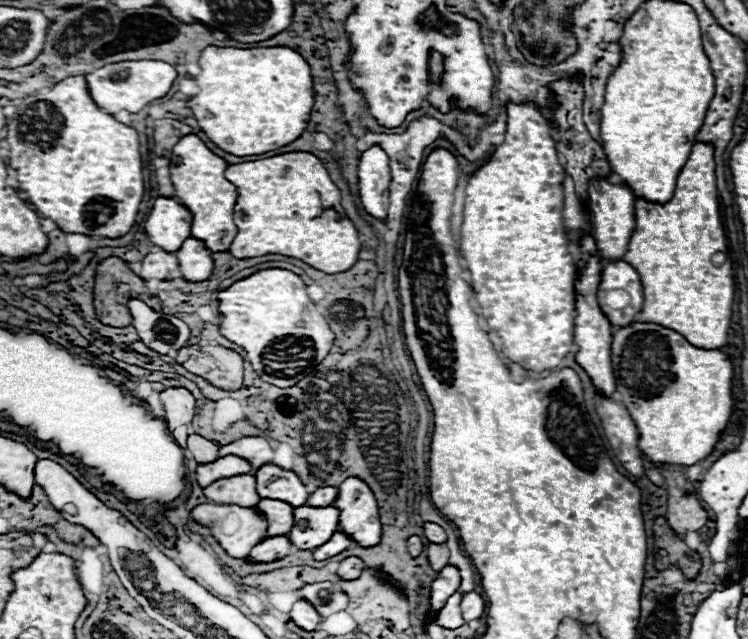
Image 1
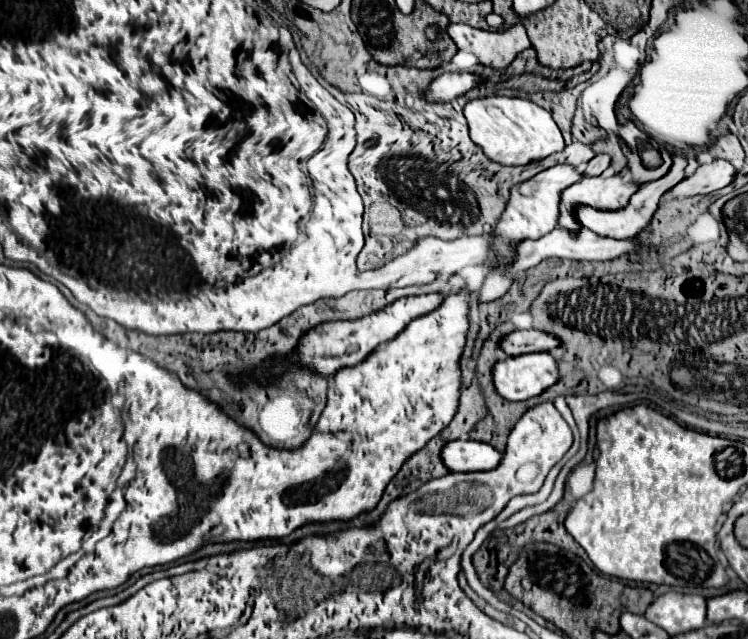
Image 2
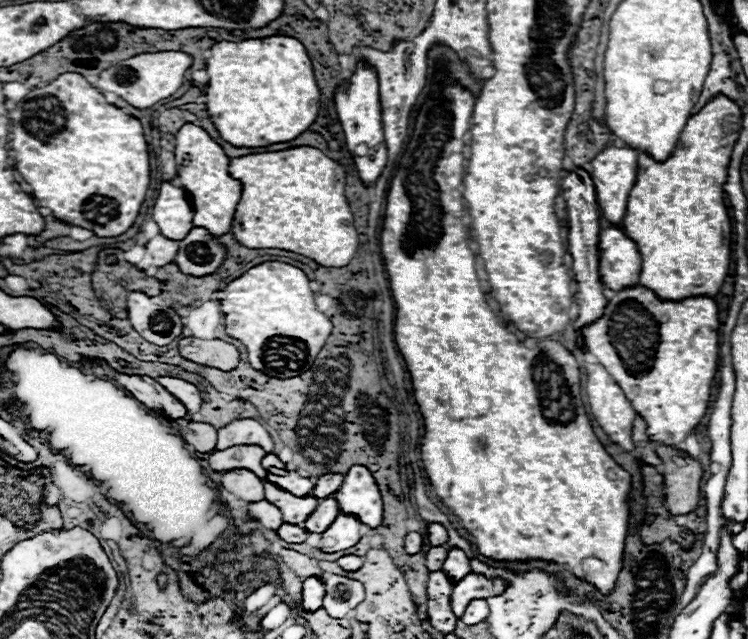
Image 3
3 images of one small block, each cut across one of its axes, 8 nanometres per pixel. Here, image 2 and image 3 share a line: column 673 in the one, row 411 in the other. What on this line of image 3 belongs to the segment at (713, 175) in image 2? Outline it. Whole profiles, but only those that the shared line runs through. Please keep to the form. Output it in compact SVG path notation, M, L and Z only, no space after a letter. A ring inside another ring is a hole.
M158 376L156 378L172 396L178 396L178 400L182 400L182 404L186 404L188 414L198 412L198 408L202 406L202 396L198 392L198 388L186 380L180 378L172 378L172 376Z

